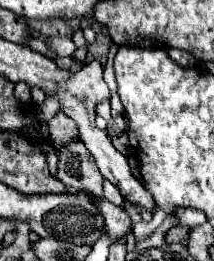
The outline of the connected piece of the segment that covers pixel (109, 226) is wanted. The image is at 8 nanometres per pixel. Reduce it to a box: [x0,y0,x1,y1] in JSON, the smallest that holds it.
[96,199,132,239]

